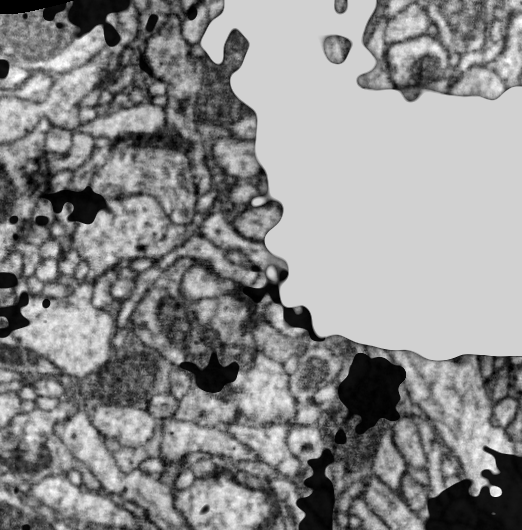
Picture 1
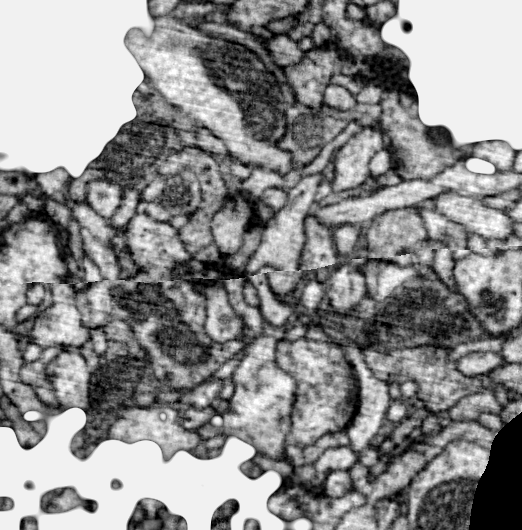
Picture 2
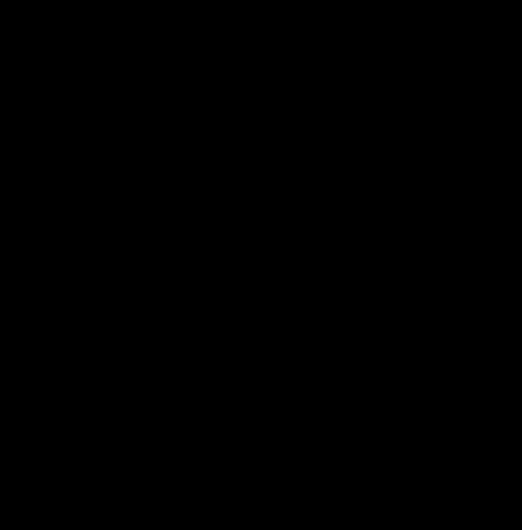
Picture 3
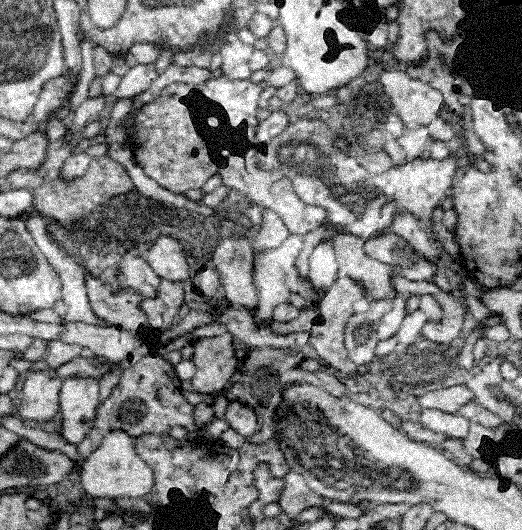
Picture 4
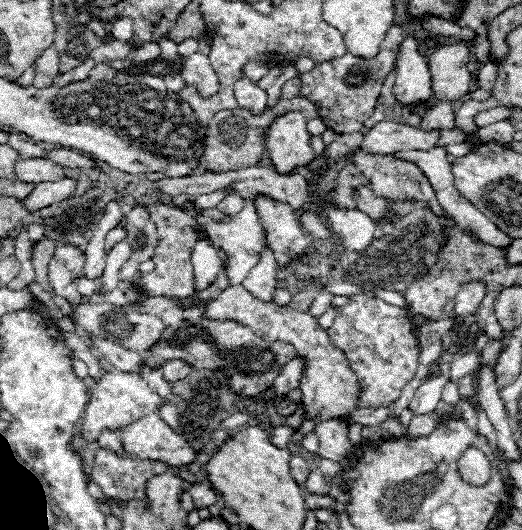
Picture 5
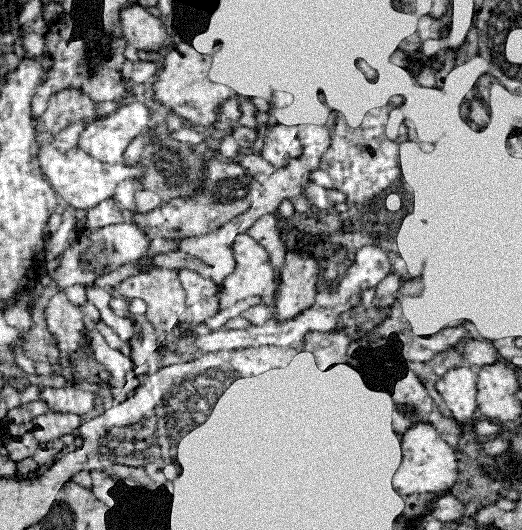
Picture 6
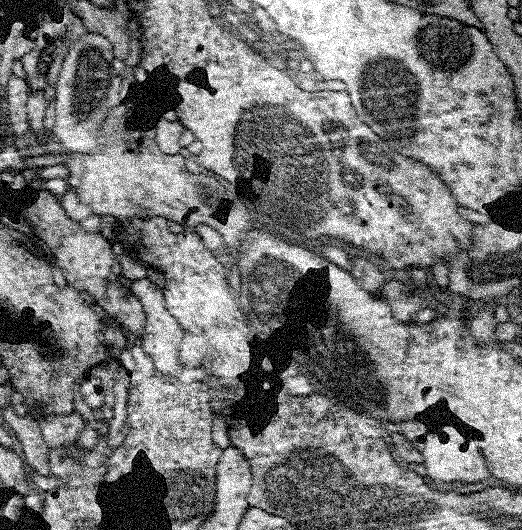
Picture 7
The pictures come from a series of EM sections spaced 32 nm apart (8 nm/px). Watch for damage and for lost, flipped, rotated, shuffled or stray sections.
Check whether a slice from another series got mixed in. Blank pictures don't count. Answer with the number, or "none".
7

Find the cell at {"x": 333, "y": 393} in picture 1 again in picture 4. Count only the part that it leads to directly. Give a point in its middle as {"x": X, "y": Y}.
{"x": 388, "y": 326}

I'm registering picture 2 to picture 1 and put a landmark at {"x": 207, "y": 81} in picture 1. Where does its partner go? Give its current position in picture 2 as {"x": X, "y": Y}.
{"x": 419, "y": 344}

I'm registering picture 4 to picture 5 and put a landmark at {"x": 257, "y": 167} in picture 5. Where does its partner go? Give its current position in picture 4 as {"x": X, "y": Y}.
{"x": 250, "y": 343}

